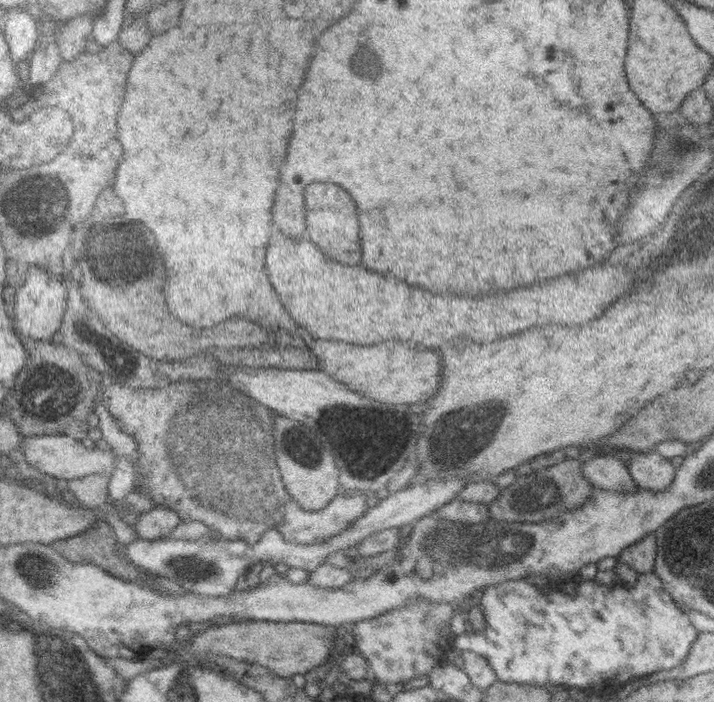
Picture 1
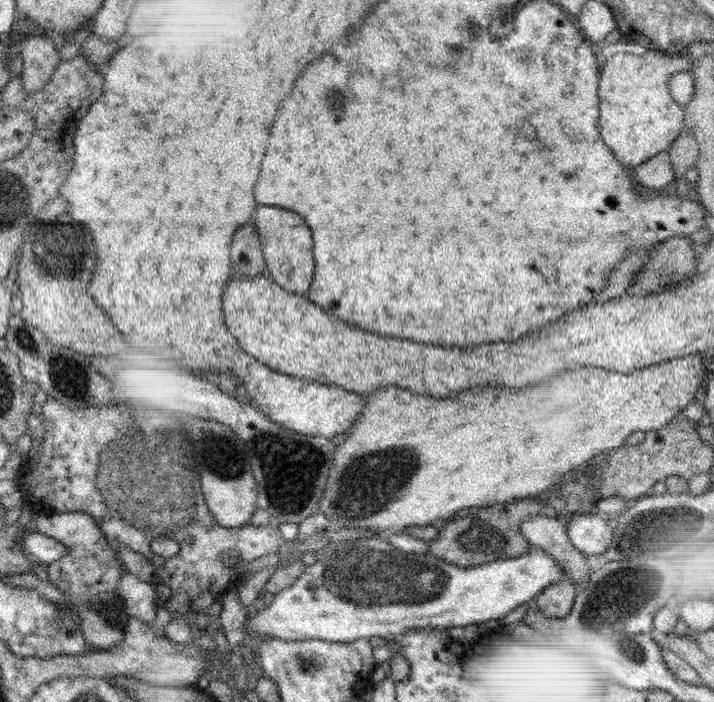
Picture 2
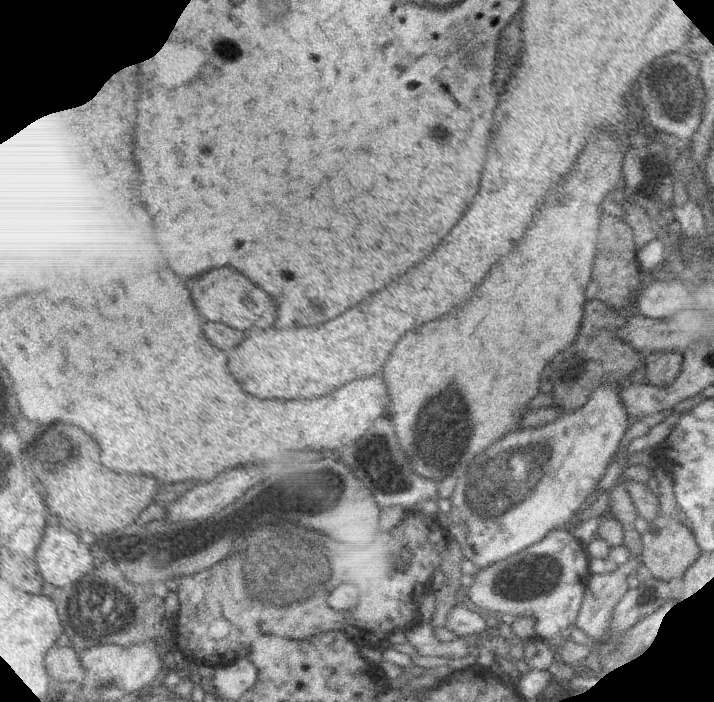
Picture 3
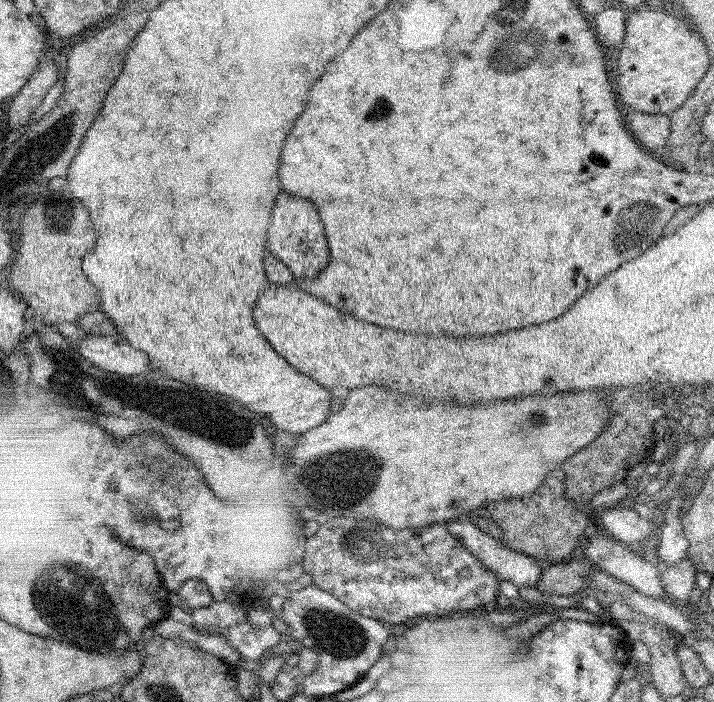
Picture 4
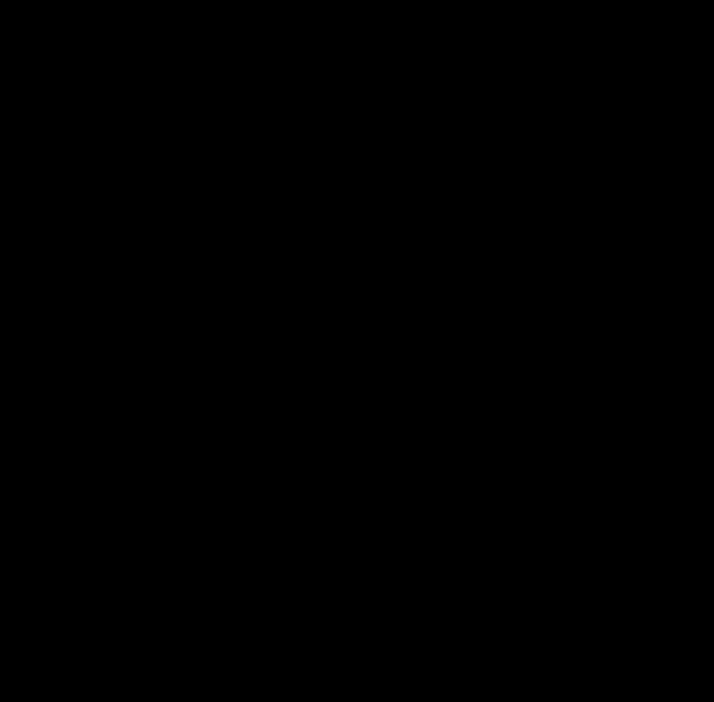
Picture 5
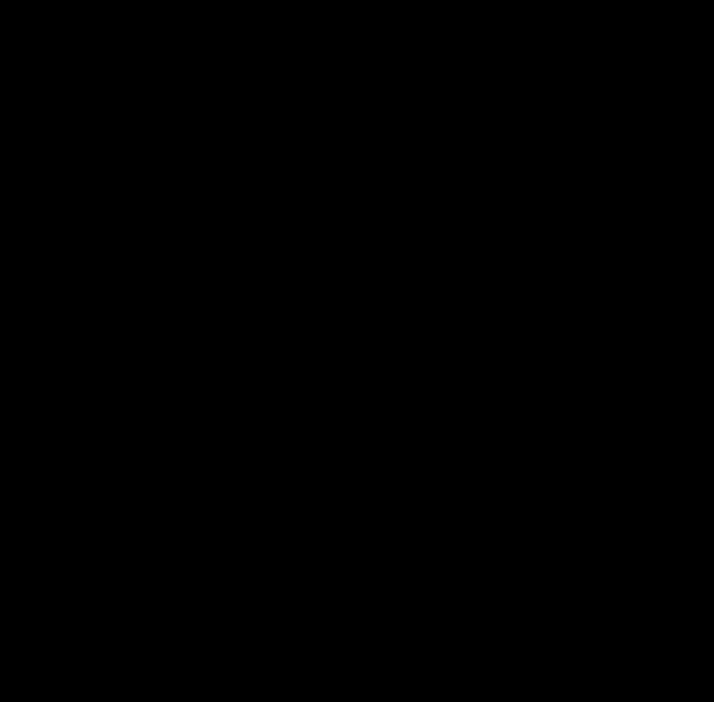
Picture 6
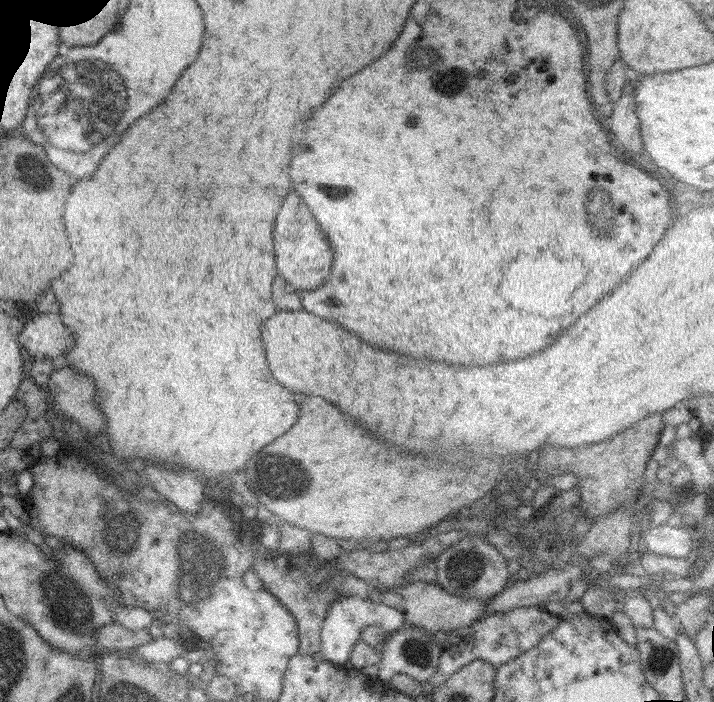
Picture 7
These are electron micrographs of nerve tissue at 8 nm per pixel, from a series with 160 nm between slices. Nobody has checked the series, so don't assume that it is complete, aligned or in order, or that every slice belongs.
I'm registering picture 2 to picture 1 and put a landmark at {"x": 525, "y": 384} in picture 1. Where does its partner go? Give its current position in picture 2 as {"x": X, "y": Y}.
{"x": 462, "y": 424}

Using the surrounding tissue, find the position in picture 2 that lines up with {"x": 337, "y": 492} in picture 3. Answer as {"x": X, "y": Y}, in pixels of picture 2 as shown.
{"x": 229, "y": 467}

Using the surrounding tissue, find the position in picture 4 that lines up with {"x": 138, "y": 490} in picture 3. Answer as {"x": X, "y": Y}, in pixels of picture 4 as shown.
{"x": 101, "y": 308}

